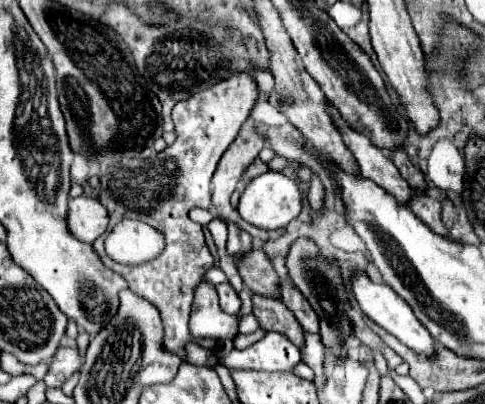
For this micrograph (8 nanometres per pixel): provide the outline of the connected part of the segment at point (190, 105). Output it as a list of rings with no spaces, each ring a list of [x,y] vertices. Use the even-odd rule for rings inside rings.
[[[249,72],[235,74],[207,90],[201,90],[175,104],[173,122],[177,140],[173,146],[167,146],[155,158],[131,160],[129,168],[125,164],[111,166],[101,176],[99,202],[109,210],[109,228],[93,242],[93,248],[107,268],[119,272],[129,282],[129,288],[137,292],[137,296],[149,300],[161,312],[165,330],[163,344],[169,352],[181,356],[183,362],[187,362],[185,344],[195,342],[207,350],[213,350],[217,344],[217,340],[193,340],[193,334],[187,328],[193,288],[205,276],[205,272],[213,268],[213,256],[205,244],[203,226],[189,220],[189,210],[195,206],[211,206],[211,176],[215,166],[227,146],[235,140],[255,100],[257,82]],[[125,218],[145,220],[153,228],[161,230],[167,242],[163,254],[147,264],[141,264],[139,268],[121,268],[117,262],[109,260],[103,250],[103,240],[113,226]]]

